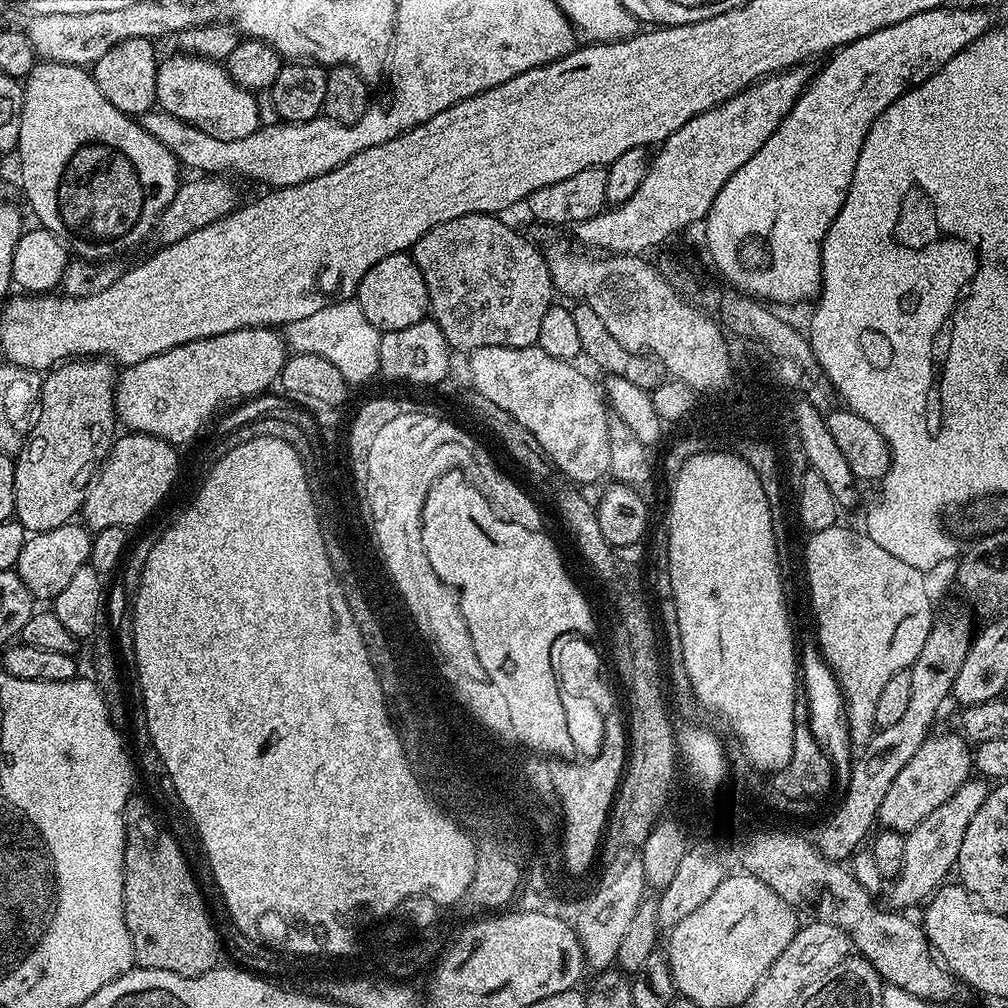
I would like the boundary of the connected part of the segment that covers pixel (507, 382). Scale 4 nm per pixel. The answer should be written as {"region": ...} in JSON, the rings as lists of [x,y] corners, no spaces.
{"region":[[[486,346],[476,348],[467,357],[468,372],[472,375],[472,384],[479,395],[485,396],[488,403],[498,406],[510,418],[514,418],[540,444],[540,449],[553,465],[556,464],[569,476],[569,481],[579,482],[581,485],[592,484],[603,476],[609,475],[610,462],[610,434],[608,422],[609,409],[602,395],[601,389],[592,385],[592,380],[584,372],[579,372],[575,363],[558,358],[550,358],[546,350],[539,346],[530,348],[503,348],[502,346]]]}

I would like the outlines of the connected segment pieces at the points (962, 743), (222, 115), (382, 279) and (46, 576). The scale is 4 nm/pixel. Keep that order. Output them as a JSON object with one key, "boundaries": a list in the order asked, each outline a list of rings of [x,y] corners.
{"boundaries":[[[[959,731],[940,732],[929,735],[928,739],[922,742],[918,754],[902,766],[898,778],[890,782],[890,790],[886,790],[886,798],[882,798],[882,806],[878,813],[878,820],[885,829],[893,832],[908,833],[931,814],[938,810],[958,786],[965,784],[974,772],[974,752],[969,741],[960,735]]],[[[168,56],[165,60],[163,57],[156,66],[159,111],[174,114],[198,130],[206,130],[206,134],[211,134],[213,138],[222,138],[222,142],[247,138],[261,128],[260,104],[256,101],[259,99],[247,88],[235,84],[223,63],[176,56]]],[[[408,252],[390,254],[390,258],[382,258],[382,262],[375,264],[356,287],[354,299],[362,306],[362,314],[366,314],[370,326],[374,326],[381,334],[406,330],[406,326],[414,326],[414,322],[425,319],[430,312],[422,270],[418,270]]],[[[83,523],[63,524],[54,530],[46,530],[29,535],[25,539],[22,554],[18,556],[15,572],[40,602],[55,600],[62,590],[74,579],[74,574],[82,570],[92,559],[93,533]]]]}

